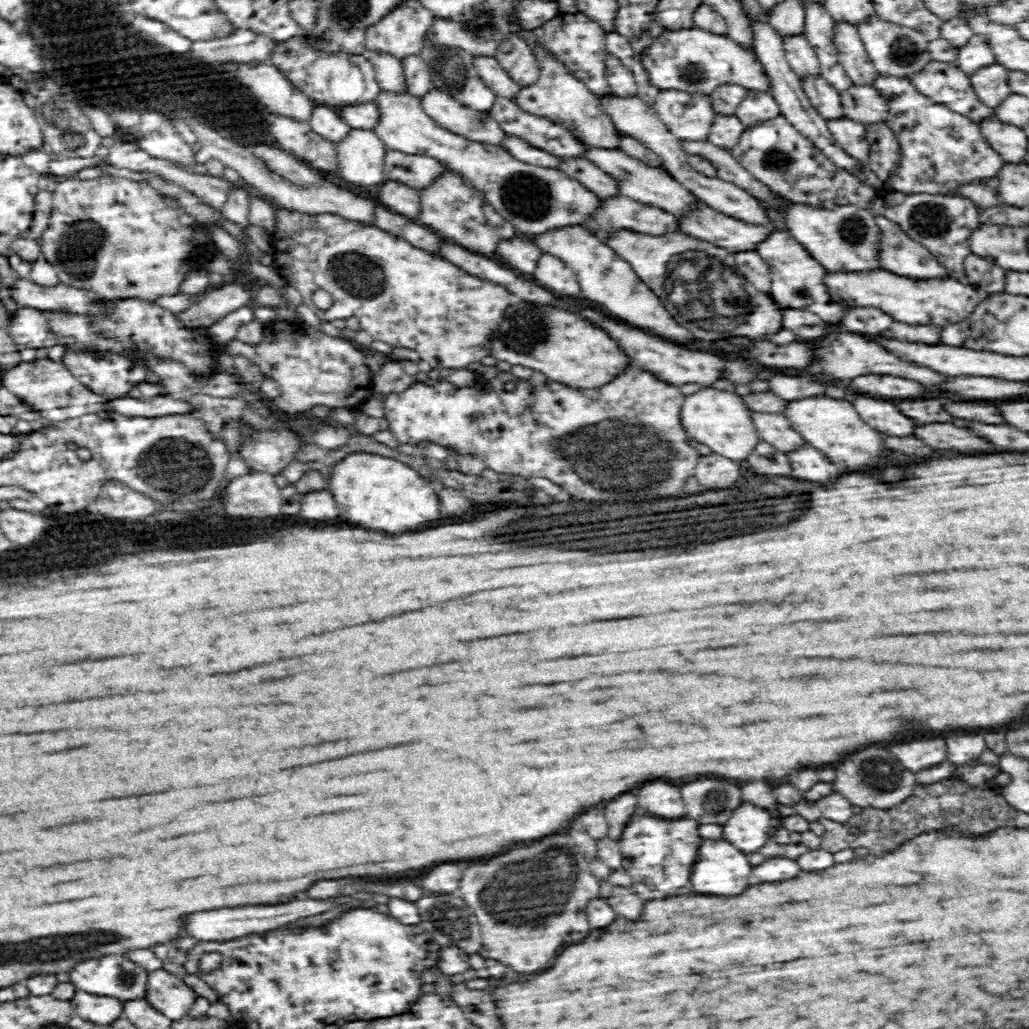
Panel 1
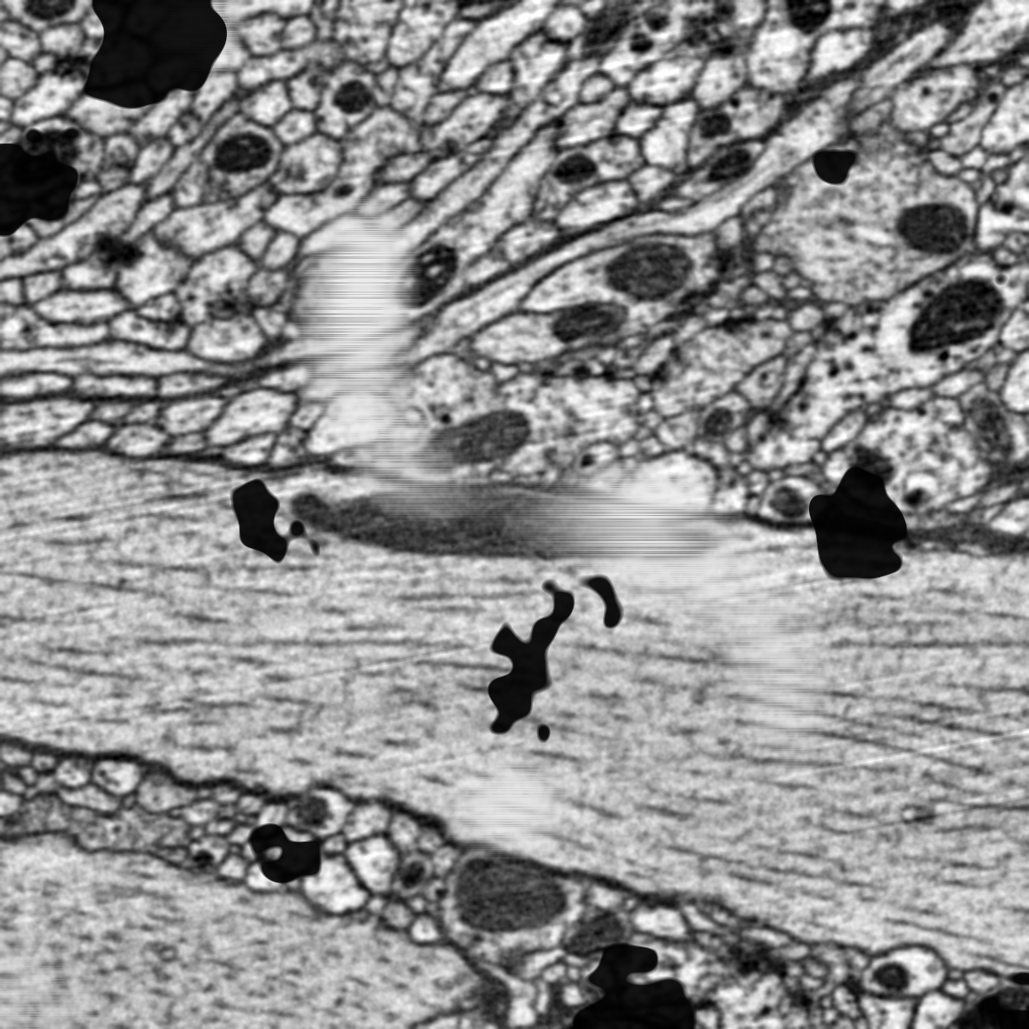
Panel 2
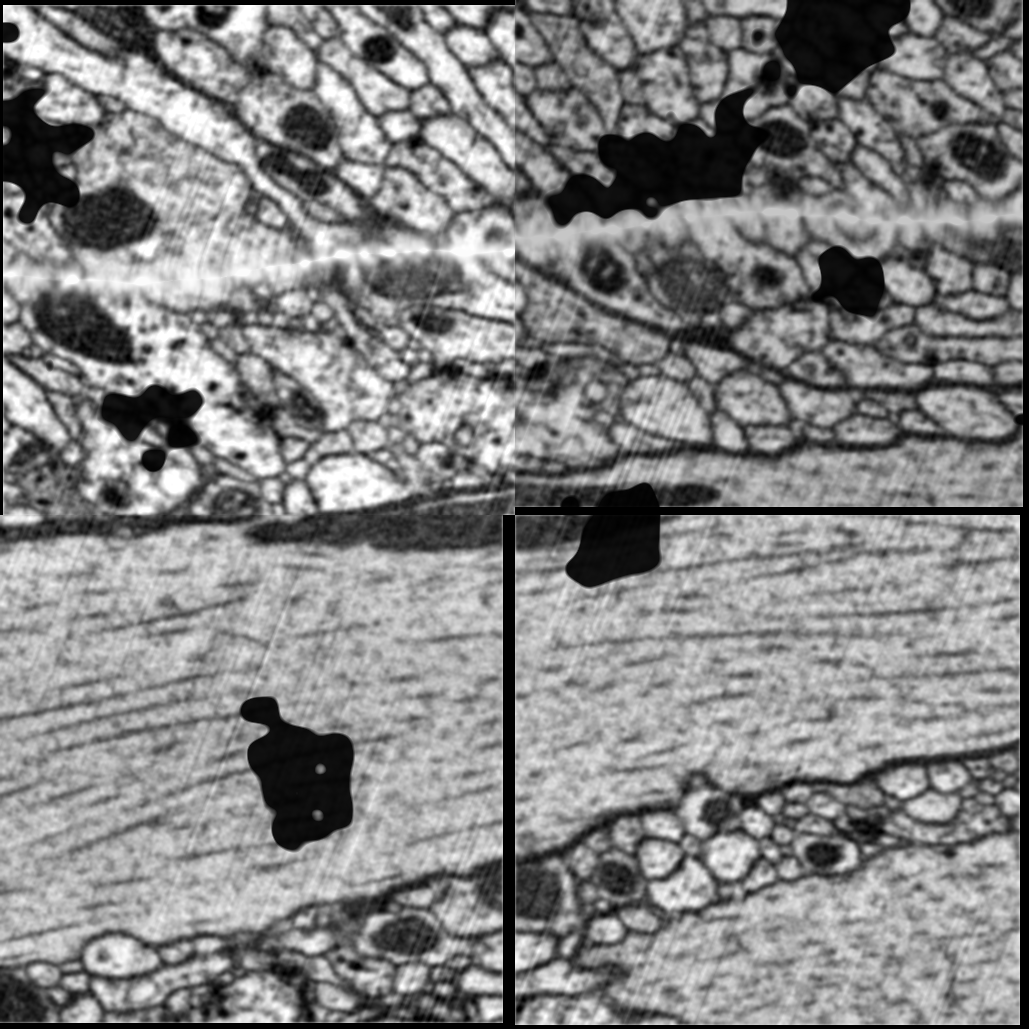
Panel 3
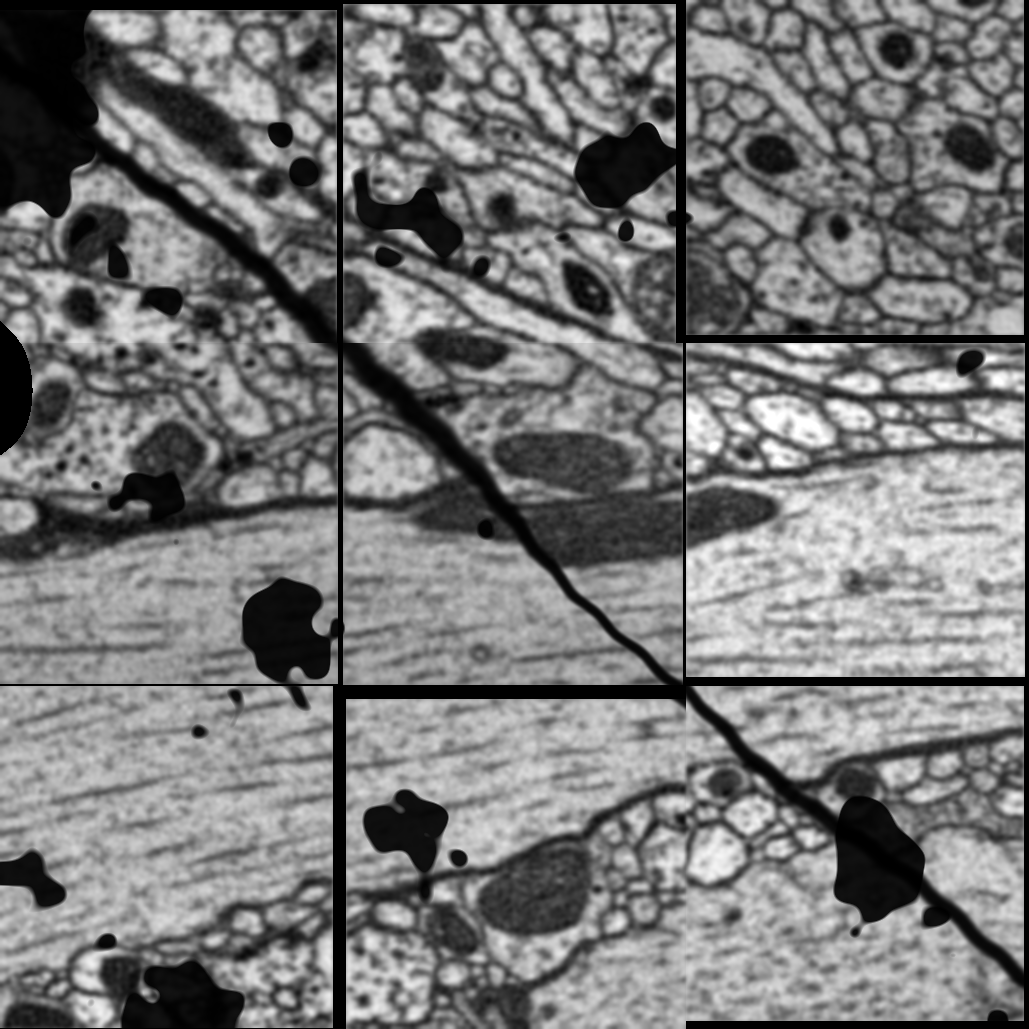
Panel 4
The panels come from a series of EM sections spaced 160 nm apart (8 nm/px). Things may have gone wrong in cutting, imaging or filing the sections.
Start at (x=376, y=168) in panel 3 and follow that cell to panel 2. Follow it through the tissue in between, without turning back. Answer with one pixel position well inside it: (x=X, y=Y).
(x=649, y=180)

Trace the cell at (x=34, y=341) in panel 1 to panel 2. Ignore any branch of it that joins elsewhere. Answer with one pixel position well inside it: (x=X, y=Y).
(x=1017, y=334)

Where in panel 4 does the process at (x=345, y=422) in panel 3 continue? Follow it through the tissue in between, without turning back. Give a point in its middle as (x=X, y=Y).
(x=368, y=319)

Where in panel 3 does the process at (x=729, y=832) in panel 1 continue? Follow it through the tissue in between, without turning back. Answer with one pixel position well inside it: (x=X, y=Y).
(x=728, y=857)

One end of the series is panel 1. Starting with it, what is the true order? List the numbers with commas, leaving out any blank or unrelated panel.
1, 4, 2, 3

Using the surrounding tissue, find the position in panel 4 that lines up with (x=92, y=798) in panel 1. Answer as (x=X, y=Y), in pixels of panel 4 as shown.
(x=84, y=794)

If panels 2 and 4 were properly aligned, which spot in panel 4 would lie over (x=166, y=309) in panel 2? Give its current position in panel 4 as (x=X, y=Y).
(x=851, y=307)

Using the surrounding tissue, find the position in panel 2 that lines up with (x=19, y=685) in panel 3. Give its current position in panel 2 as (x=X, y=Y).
(x=1005, y=692)

